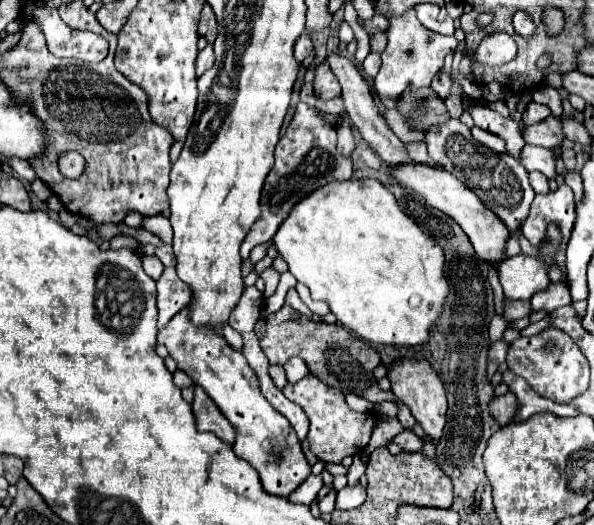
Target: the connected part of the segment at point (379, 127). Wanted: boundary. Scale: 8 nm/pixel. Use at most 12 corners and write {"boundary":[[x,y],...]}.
{"boundary":[[340,54],[326,62],[340,78],[354,126],[388,164],[412,162],[376,108],[356,66]]}

